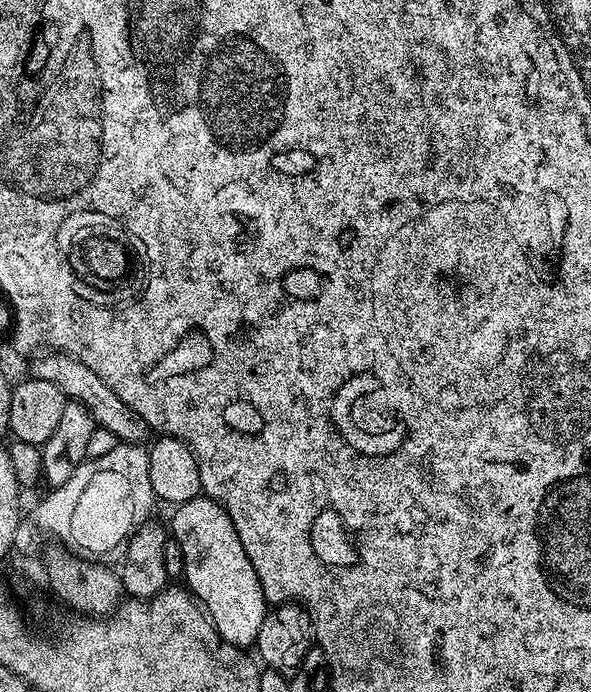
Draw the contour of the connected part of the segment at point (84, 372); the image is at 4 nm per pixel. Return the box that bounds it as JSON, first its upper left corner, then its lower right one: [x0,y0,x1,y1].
[30,351,149,445]

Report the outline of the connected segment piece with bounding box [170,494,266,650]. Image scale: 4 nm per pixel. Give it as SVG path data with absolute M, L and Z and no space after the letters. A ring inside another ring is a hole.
M203 494L185 504L175 505L171 512L170 536L181 547L184 559L183 583L208 613L208 619L218 630L221 640L230 642L236 648L251 649L258 638L258 630L262 630L266 601L258 582L258 574L254 574L254 566L250 566L246 550L242 550L242 542L238 538L238 530L234 530L230 514L217 500L211 500Z

